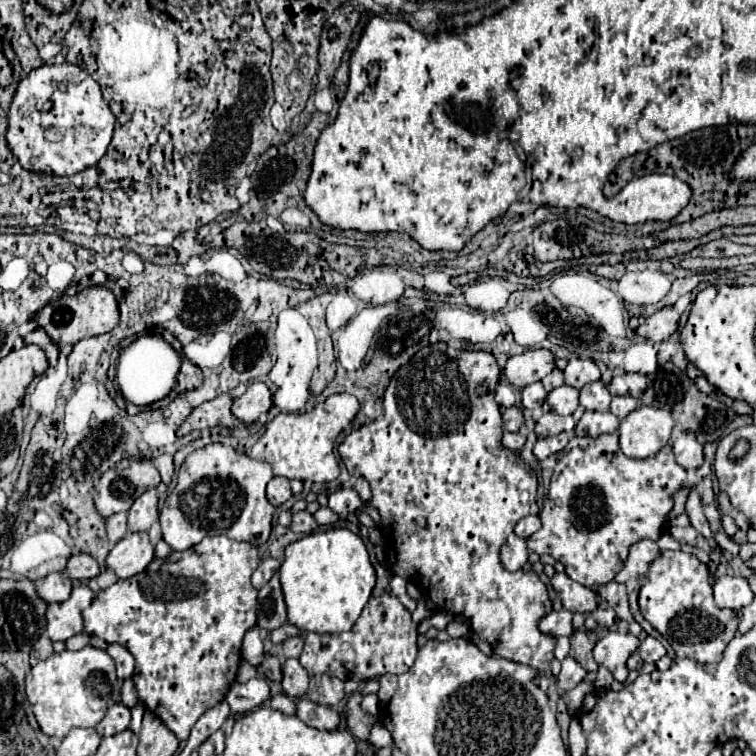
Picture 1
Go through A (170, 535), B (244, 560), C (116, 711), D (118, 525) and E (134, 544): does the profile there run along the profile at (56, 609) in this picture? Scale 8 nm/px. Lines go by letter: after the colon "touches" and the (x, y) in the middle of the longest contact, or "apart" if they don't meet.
A: apart
B: touches (82, 611)
C: apart
D: apart
E: apart

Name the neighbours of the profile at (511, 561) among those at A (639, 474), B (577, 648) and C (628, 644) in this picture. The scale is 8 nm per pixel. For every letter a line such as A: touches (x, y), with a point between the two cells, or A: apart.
A: touches (526, 547)
B: apart
C: apart

